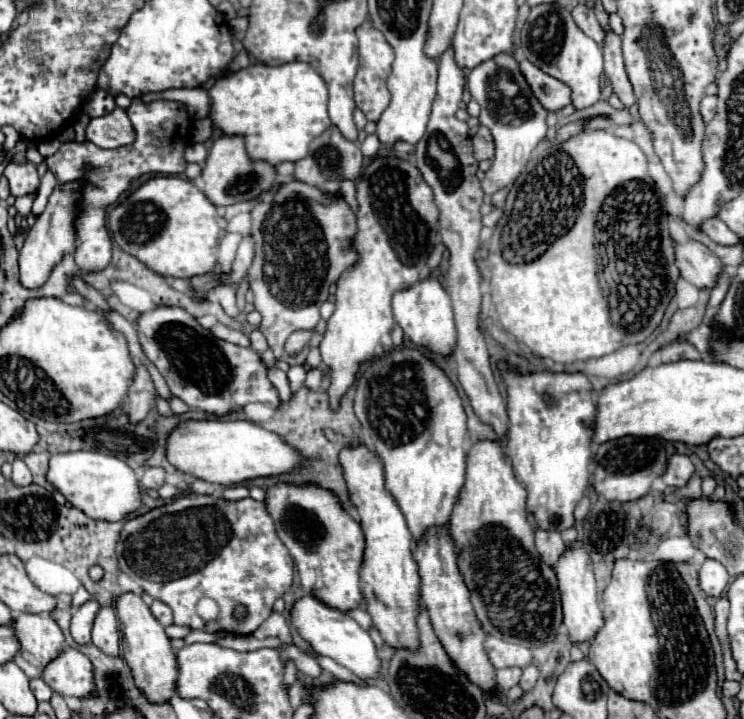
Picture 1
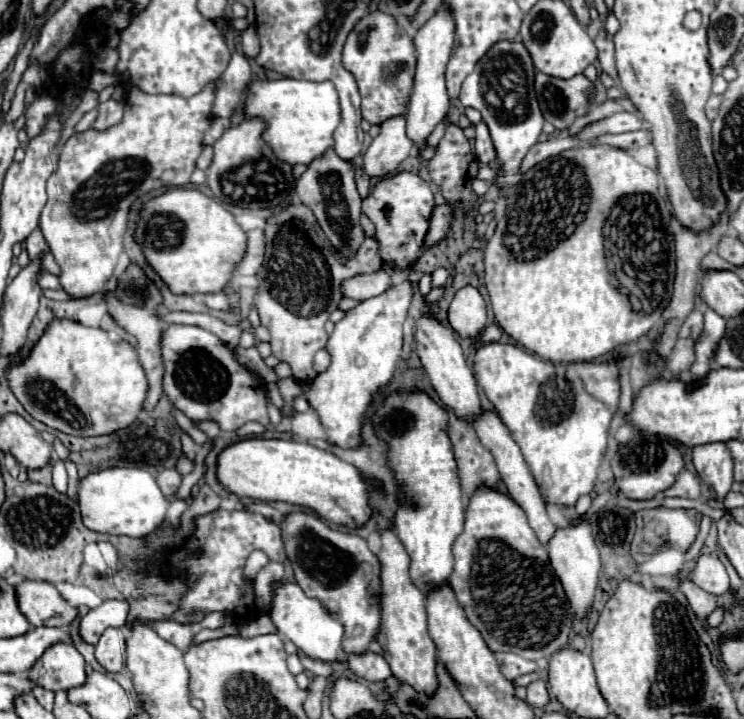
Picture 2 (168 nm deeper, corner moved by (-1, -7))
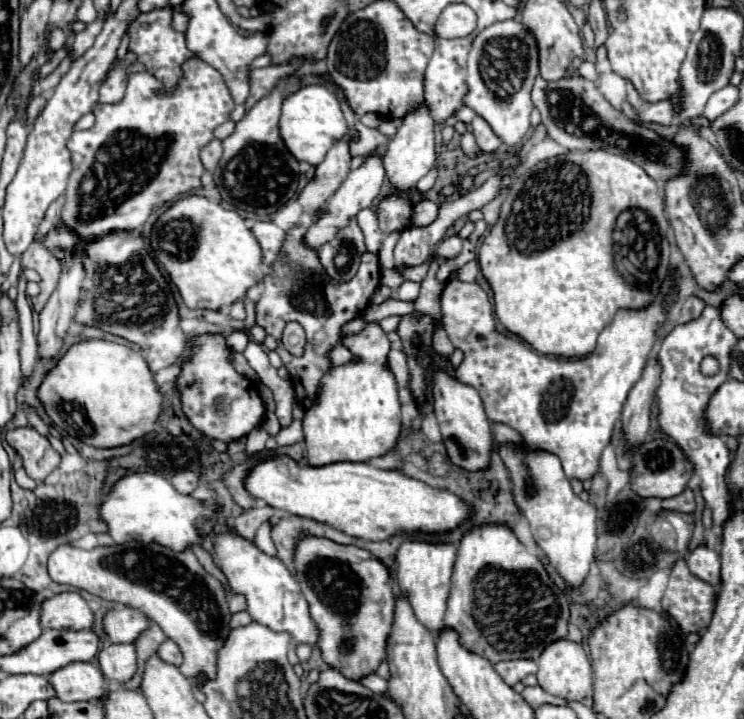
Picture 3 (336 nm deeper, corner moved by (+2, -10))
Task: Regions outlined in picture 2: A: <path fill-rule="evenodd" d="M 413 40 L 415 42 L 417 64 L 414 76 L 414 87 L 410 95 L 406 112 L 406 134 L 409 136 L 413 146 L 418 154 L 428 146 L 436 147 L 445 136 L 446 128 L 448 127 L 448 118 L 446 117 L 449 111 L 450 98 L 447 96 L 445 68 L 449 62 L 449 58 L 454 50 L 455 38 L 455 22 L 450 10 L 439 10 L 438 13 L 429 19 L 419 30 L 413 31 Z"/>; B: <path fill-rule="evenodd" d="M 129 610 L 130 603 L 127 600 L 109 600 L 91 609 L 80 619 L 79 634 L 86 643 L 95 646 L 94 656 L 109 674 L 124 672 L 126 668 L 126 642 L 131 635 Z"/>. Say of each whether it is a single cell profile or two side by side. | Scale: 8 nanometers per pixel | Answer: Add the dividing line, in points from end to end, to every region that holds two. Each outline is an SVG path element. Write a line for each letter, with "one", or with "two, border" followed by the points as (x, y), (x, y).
A: two, border (446, 117), (434, 127), (426, 138), (428, 145)
B: two, border (129, 625), (109, 627), (97, 639), (94, 645)

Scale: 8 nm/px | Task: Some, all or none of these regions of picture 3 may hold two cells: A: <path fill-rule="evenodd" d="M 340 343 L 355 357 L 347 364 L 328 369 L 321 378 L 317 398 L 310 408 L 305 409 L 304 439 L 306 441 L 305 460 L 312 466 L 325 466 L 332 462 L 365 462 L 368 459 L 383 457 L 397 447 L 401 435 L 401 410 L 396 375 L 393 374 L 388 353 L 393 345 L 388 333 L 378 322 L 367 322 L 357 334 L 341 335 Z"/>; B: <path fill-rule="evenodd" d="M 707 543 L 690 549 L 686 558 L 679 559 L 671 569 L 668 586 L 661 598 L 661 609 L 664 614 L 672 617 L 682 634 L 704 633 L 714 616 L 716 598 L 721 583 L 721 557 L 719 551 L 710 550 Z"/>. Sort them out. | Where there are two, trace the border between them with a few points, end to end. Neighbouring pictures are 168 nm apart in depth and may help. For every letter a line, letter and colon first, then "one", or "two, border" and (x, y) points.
A: one
B: two, border (685, 558), (684, 560), (691, 573), (717, 588)

